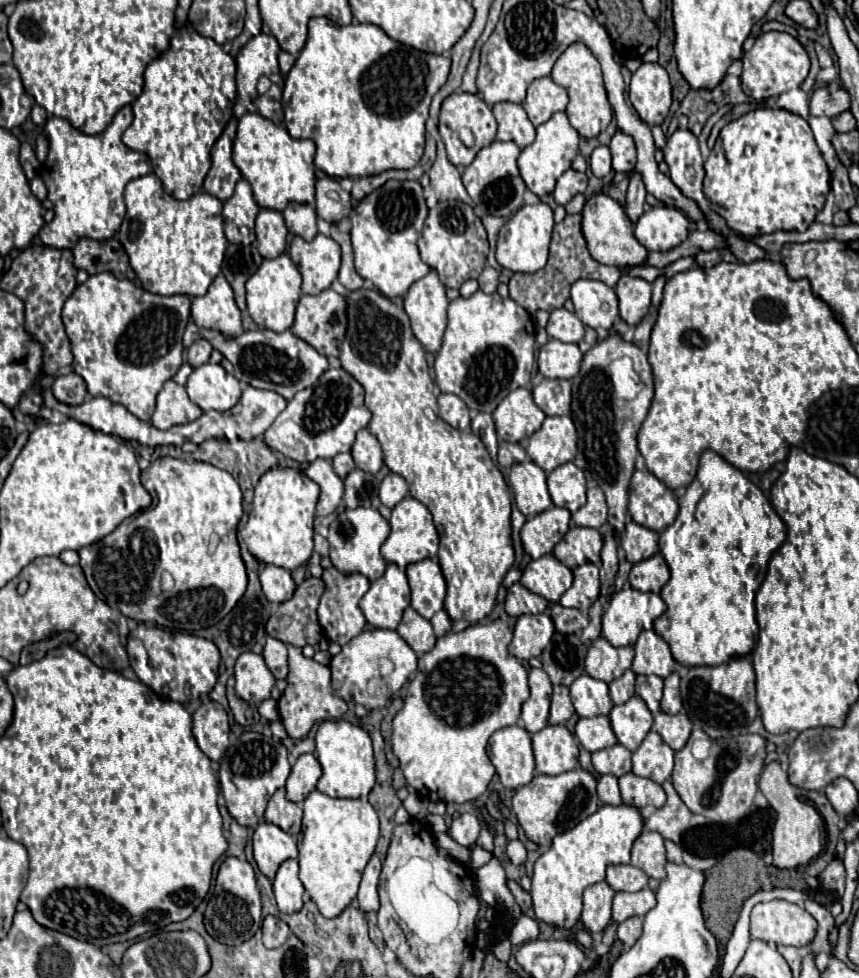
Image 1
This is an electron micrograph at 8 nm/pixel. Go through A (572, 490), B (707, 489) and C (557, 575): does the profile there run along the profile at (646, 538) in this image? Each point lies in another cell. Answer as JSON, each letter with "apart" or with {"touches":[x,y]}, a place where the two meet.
{"A":"apart","B":{"touches":[658,543]},"C":"apart"}

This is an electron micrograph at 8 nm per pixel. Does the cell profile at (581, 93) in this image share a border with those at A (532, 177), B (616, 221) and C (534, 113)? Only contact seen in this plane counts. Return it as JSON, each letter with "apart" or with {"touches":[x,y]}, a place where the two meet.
{"A":{"touches":[572,125]},"B":"apart","C":{"touches":[563,88]}}

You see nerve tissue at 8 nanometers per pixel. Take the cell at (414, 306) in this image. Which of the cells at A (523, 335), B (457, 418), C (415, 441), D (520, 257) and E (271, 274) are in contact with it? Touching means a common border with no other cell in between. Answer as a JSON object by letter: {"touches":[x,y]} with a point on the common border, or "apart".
{"A":{"touches":[445,328]},"B":"apart","C":{"touches":[411,328]},"D":"apart","E":"apart"}

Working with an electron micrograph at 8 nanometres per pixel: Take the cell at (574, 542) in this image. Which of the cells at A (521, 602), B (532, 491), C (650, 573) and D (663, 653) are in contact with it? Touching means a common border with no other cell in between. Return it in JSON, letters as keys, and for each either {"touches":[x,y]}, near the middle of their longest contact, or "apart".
{"A":"apart","B":"apart","C":"apart","D":"apart"}

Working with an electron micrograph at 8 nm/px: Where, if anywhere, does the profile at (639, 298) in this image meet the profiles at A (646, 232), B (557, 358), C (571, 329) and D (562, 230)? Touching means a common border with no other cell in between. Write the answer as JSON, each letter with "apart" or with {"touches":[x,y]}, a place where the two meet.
{"A":"apart","B":"apart","C":"apart","D":{"touches":[618,280]}}

